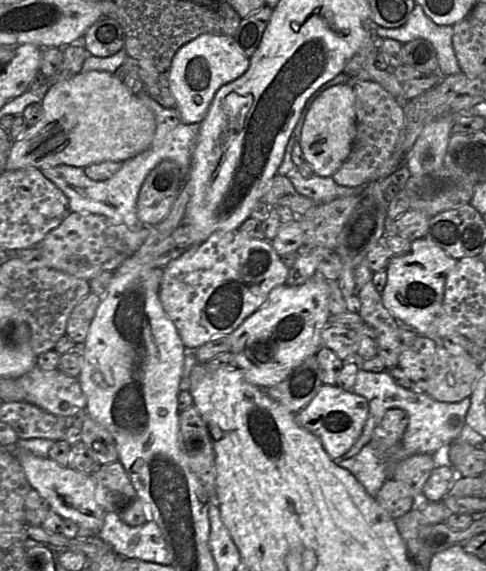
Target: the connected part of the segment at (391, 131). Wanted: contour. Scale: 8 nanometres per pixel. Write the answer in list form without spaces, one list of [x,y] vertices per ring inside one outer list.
[[[368,80],[354,86],[354,92],[356,136],[348,158],[332,175],[338,185],[347,187],[377,180],[378,171],[394,152],[404,126],[404,108],[380,84]]]

